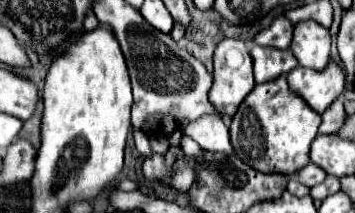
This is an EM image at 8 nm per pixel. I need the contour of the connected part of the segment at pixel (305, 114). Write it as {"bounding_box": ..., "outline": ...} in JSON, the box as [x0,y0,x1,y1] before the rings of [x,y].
{"bounding_box":[230,76,320,174],"outline":[[[278,76],[276,80],[256,84],[246,100],[238,106],[238,112],[230,124],[232,148],[236,150],[238,158],[250,164],[254,170],[294,174],[310,162],[308,150],[318,134],[320,122],[320,114],[290,90],[286,76]]]}

